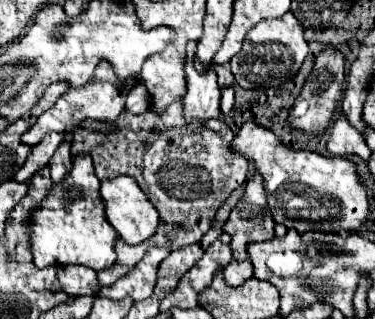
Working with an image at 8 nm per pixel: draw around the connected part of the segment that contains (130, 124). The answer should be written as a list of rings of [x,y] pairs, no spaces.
[[[181,101],[171,103],[161,115],[153,105],[141,115],[133,115],[123,109],[115,125],[117,129],[113,133],[97,131],[97,145],[93,147],[87,147],[87,129],[77,127],[77,133],[73,133],[71,153],[89,153],[99,179],[113,179],[117,175],[133,177],[159,211],[159,227],[153,237],[139,245],[127,245],[123,239],[117,239],[115,265],[97,273],[103,287],[113,285],[117,277],[129,273],[129,269],[133,269],[141,259],[141,253],[149,247],[167,247],[173,251],[197,243],[209,231],[213,213],[217,213],[227,197],[245,183],[249,165],[243,157],[231,153],[229,141],[233,139],[233,131],[225,121],[209,119],[205,123],[187,123],[181,113]]]

